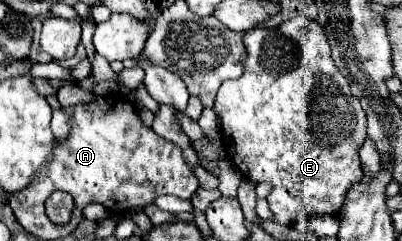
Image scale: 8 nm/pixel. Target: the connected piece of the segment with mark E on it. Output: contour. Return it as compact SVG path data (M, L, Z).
M295 17L285 21L283 25L275 27L275 29L249 29L245 35L245 47L247 47L247 61L245 61L245 73L237 79L237 81L225 81L219 91L217 91L217 99L215 99L215 113L221 119L221 129L223 129L223 137L225 137L225 149L229 153L229 159L233 161L233 165L251 181L255 183L271 183L273 191L267 197L269 201L269 209L273 213L273 221L277 223L285 223L285 225L293 225L299 221L305 221L311 215L337 215L337 211L341 209L341 203L345 201L345 191L363 179L363 169L361 169L361 159L359 159L359 149L367 139L367 121L365 121L365 111L361 109L359 99L351 93L351 87L347 83L347 79L337 71L333 59L331 59L331 47L329 43L321 43L327 41L325 33L321 31L321 25L309 17Z

